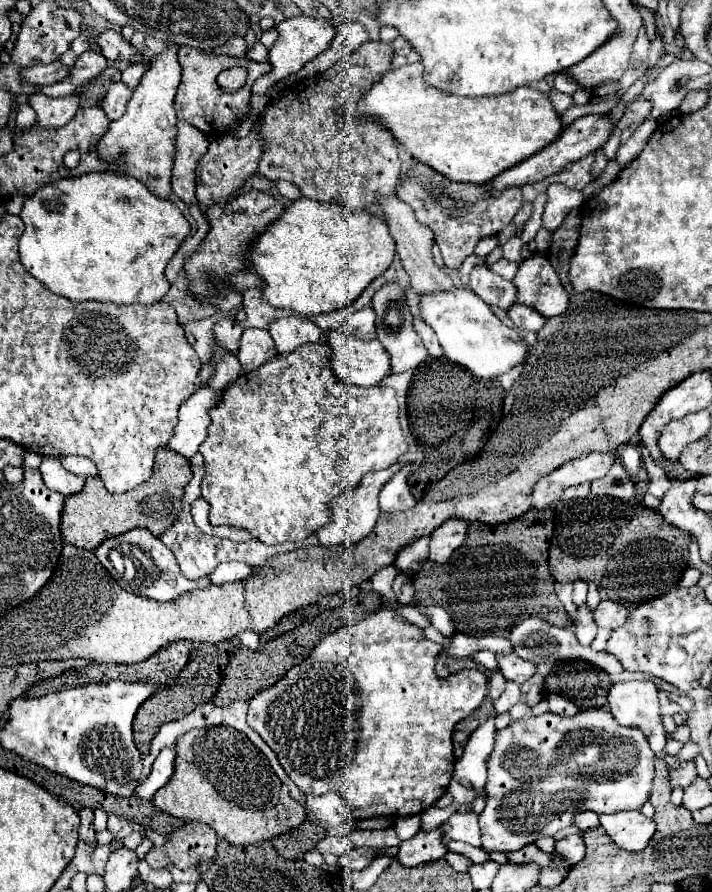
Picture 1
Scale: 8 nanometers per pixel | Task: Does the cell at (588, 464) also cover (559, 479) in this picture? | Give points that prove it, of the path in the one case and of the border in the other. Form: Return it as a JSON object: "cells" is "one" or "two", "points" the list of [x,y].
{"cells":"one","points":[[573,473]]}

